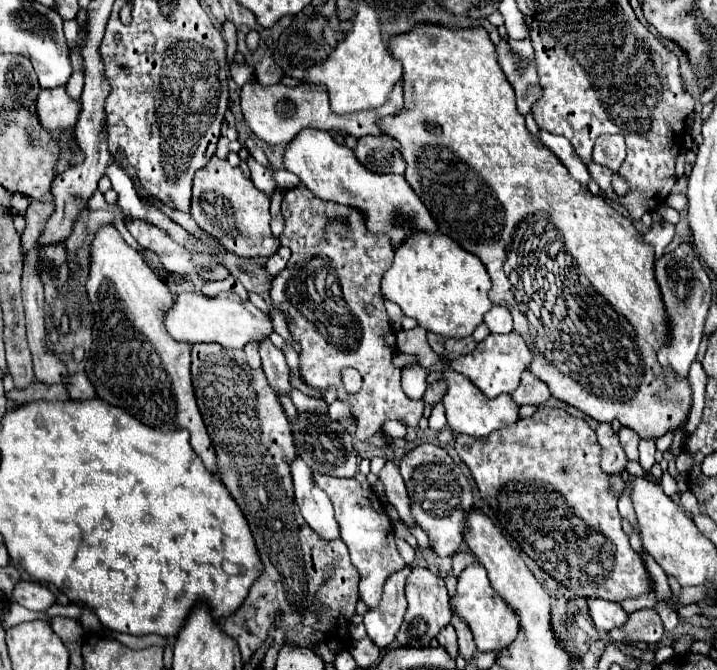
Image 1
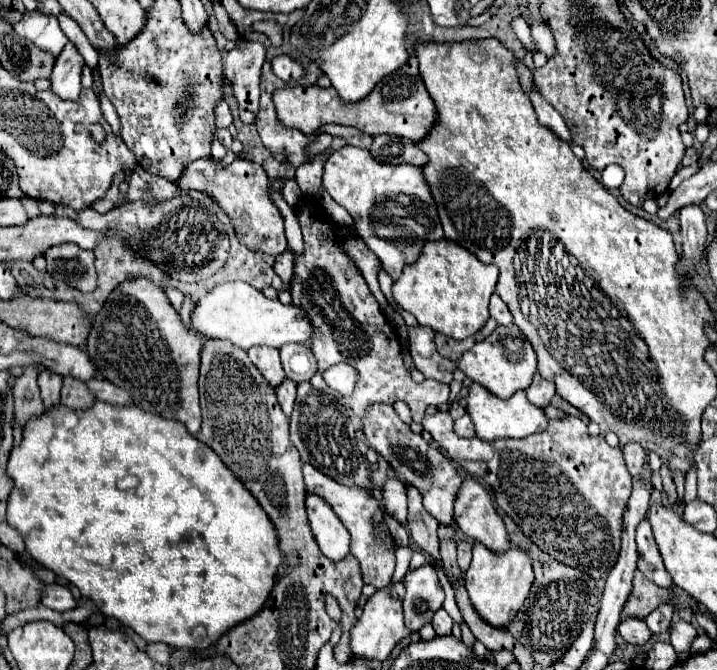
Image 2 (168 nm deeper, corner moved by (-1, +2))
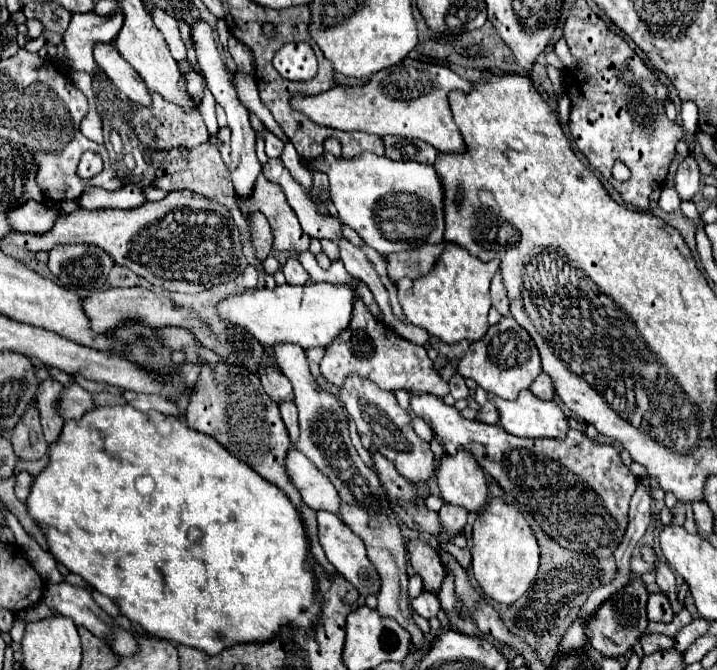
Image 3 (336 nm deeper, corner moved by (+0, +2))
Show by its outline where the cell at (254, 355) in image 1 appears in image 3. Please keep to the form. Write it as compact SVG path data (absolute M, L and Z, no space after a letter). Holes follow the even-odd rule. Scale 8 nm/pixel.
M267 363L265 367L259 367L259 379L263 383L265 393L275 401L281 403L285 399L293 399L293 387L291 381L287 381L287 377L283 377L283 371L273 365Z

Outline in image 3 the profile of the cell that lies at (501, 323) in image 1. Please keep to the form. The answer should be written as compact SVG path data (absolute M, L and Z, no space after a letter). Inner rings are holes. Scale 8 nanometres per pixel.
M497 273L497 275L493 277L493 281L491 281L491 303L493 303L493 307L495 307L503 317L509 315L509 299L507 299L507 291L505 291L505 287L503 287L503 283L501 283L501 275L499 275L499 273Z

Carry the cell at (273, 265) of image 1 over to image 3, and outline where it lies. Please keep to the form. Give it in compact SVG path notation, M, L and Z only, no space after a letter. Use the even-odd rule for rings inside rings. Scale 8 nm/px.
M289 257L289 259L285 261L285 265L281 267L281 271L283 271L287 283L291 283L291 285L305 285L307 279L309 279L307 271L305 271L305 269L301 267L301 263L299 263L297 259L293 259L293 257Z

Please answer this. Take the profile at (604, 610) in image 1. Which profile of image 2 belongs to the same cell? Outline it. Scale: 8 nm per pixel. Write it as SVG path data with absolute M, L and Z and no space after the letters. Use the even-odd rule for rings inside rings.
M628 619L620 623L618 633L630 643L630 645L644 645L652 639L652 633L648 625L644 625L642 619Z

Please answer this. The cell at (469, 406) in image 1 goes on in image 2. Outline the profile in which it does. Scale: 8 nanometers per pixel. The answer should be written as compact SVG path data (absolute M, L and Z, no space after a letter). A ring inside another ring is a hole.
M478 383L470 385L470 393L468 393L468 415L474 421L476 427L476 435L482 437L484 441L492 441L492 439L504 439L504 437L514 437L514 439L522 439L534 433L542 433L548 427L548 417L544 415L544 409L532 405L526 399L526 393L514 393L510 399L500 399L496 395L492 395L488 389L484 389Z

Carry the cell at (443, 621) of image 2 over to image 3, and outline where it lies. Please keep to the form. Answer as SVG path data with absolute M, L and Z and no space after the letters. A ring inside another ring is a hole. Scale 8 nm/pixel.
M421 593L419 597L415 597L411 601L411 607L425 619L431 619L431 617L437 617L437 613L441 611L441 605L439 605L439 599L435 595L429 595L429 593Z

